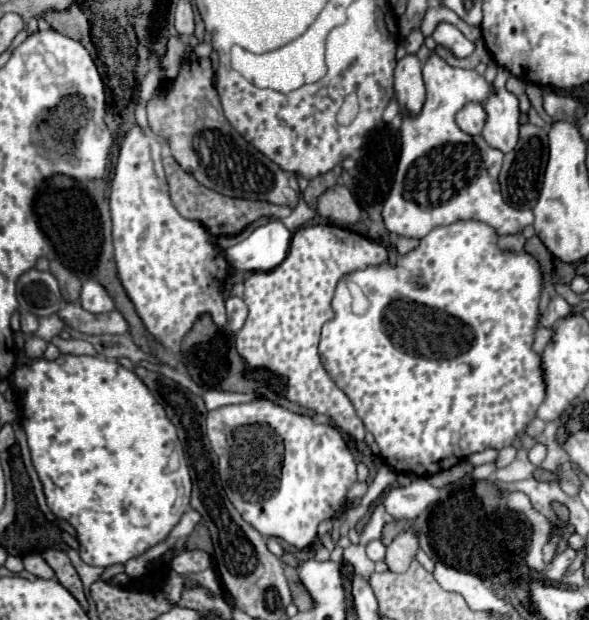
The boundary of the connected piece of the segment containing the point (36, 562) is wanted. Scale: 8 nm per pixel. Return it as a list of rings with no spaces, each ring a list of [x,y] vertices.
[[[29,554],[27,558],[23,558],[25,570],[39,576],[39,578],[55,578],[55,572],[51,570],[51,566],[39,556],[39,554]]]

